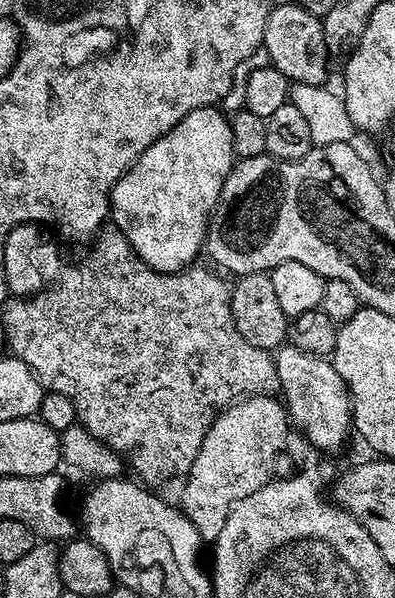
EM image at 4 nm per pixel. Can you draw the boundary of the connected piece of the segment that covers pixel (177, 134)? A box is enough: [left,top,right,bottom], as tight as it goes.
[109,107,237,273]

